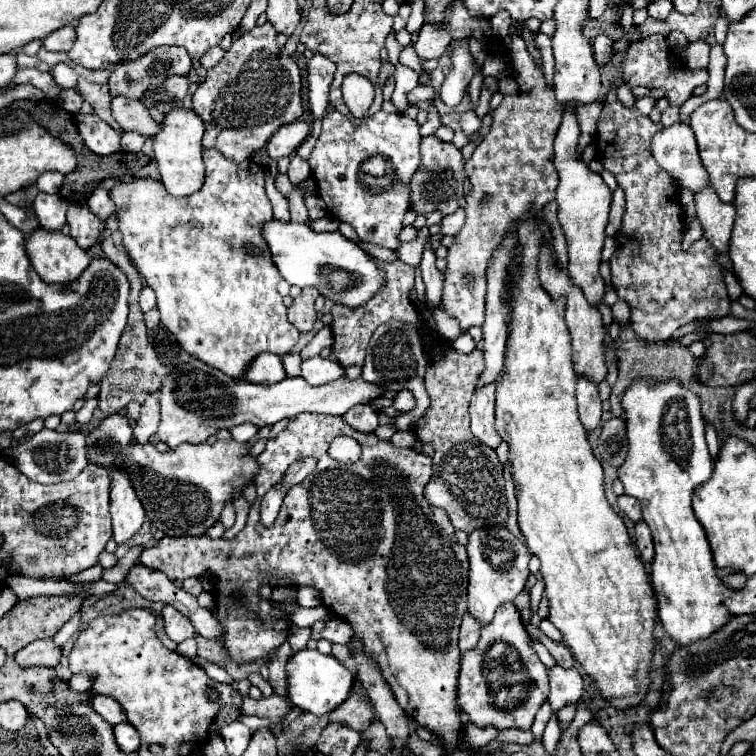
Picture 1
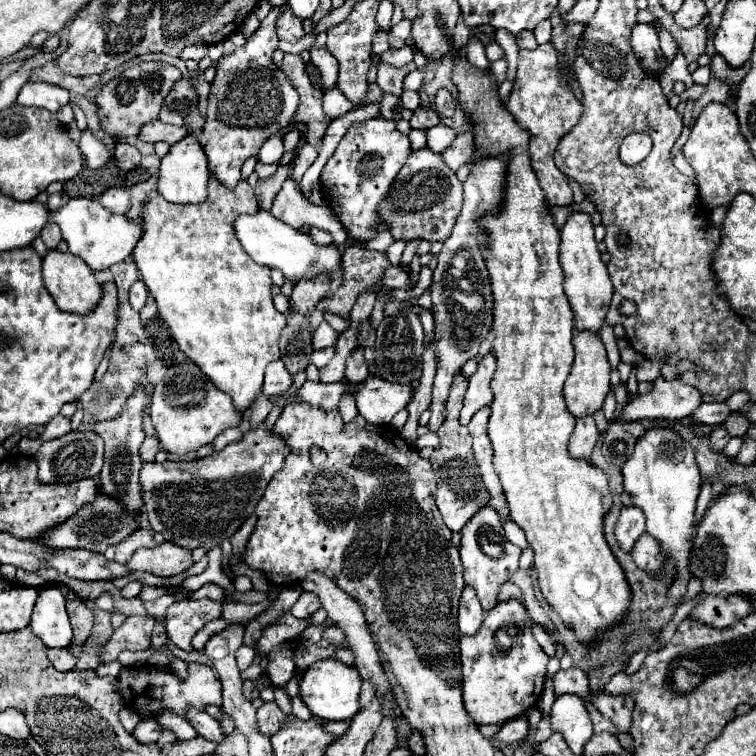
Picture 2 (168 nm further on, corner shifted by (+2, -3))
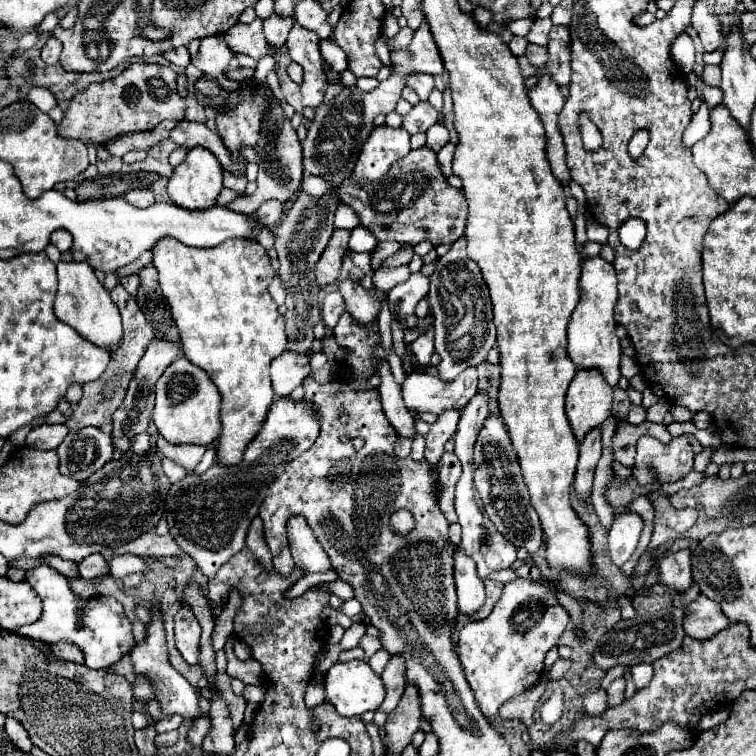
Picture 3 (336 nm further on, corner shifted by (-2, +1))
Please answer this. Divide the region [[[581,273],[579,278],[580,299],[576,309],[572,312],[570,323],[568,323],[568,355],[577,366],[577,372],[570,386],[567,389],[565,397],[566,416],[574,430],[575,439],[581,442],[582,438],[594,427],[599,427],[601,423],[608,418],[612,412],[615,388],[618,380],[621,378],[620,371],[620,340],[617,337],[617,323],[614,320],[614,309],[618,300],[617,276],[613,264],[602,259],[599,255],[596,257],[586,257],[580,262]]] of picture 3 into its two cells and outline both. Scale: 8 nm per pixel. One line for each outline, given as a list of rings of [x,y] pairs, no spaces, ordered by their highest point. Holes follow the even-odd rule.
[[[586,257],[580,262],[579,278],[580,299],[576,309],[572,312],[568,323],[568,355],[581,368],[597,368],[604,375],[609,386],[616,388],[621,378],[620,371],[620,340],[617,337],[617,323],[614,320],[614,309],[618,300],[617,276],[613,264],[596,257]]]
[[[581,368],[570,382],[565,397],[566,416],[574,430],[575,439],[582,438],[594,427],[599,427],[612,412],[615,388],[609,386],[608,381],[597,368]]]

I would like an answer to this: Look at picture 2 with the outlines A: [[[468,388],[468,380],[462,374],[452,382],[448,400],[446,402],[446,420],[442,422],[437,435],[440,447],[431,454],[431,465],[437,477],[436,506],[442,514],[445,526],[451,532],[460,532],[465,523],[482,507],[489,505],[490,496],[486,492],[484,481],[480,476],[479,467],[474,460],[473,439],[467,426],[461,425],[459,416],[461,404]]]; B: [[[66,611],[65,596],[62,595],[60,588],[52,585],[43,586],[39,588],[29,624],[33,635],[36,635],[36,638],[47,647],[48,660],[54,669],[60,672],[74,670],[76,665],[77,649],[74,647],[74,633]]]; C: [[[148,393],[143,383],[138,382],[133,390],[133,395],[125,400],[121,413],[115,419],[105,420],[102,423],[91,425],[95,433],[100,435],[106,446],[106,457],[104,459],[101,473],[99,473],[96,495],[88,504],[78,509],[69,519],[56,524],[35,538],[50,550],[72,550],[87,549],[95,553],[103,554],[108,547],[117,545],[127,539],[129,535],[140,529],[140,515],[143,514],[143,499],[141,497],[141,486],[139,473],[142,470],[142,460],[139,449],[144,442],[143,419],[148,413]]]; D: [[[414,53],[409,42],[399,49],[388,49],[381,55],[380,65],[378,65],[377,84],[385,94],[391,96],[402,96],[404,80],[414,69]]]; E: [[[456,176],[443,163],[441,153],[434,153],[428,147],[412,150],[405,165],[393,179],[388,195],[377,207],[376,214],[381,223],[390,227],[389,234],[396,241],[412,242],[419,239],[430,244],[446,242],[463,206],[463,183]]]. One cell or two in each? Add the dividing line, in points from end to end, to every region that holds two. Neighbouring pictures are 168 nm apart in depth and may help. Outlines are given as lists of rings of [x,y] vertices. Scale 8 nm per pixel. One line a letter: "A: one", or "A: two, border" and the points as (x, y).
A: one
B: two, border (47, 648), (67, 649), (74, 653)
C: two, border (98, 490), (115, 496), (130, 511), (141, 509)
D: two, border (381, 59), (383, 62), (396, 67), (402, 67), (409, 63)
E: one

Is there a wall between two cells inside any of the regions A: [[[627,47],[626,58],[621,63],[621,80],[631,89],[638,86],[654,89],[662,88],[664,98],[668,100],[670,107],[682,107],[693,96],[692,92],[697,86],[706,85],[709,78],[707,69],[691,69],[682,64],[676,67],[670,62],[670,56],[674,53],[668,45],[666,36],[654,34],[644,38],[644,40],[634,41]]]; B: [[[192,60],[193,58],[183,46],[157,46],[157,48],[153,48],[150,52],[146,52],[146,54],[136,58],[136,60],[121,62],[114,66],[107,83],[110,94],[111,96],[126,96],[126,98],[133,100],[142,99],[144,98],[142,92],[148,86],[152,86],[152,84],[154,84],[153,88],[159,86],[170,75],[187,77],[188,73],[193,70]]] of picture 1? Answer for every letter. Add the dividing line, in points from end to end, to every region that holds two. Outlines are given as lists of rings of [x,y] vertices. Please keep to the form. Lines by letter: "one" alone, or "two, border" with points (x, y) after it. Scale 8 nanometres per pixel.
A: one
B: one

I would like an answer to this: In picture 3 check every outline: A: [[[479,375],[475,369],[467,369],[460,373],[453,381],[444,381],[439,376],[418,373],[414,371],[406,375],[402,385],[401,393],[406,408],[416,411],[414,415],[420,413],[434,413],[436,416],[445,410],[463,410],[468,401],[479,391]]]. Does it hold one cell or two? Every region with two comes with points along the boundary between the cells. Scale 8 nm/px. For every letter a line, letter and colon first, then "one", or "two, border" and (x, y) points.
A: one

